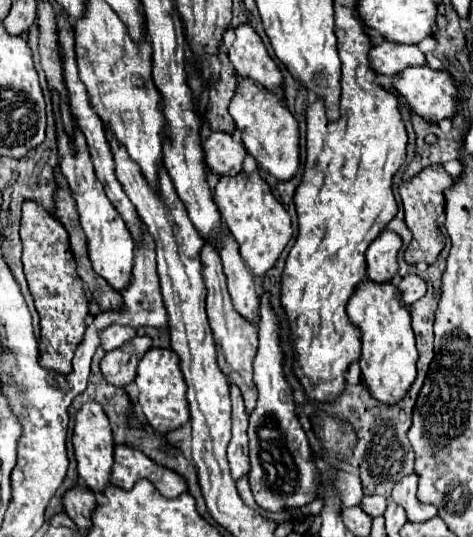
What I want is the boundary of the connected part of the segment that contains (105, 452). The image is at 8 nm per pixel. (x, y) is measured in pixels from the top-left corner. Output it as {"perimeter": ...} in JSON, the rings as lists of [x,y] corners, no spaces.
{"perimeter":[[[86,402],[74,418],[74,430],[72,430],[72,446],[74,446],[74,456],[78,462],[78,476],[80,480],[100,492],[110,484],[110,470],[112,470],[112,454],[114,454],[114,440],[112,440],[112,432],[110,432],[110,422],[108,416],[104,414],[104,410],[100,410],[100,406],[96,406],[96,402]]]}

